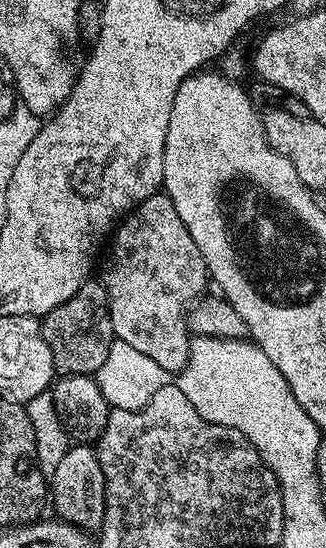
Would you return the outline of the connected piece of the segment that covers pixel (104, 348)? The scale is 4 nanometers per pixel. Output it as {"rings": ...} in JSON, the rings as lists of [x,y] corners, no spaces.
{"rings":[[[89,279],[65,303],[53,307],[41,318],[43,338],[53,351],[53,367],[59,377],[73,375],[95,375],[109,353],[109,347],[115,342],[113,319],[109,315],[109,299],[102,280]]]}

